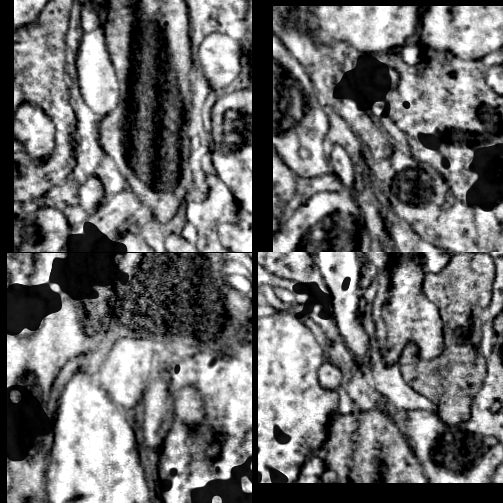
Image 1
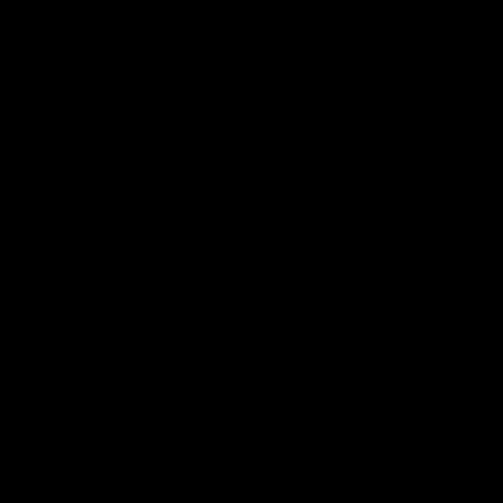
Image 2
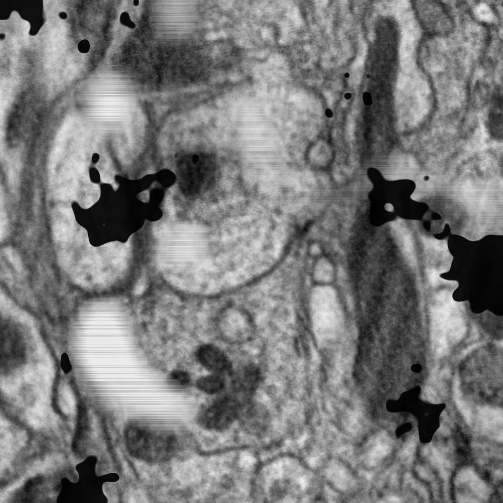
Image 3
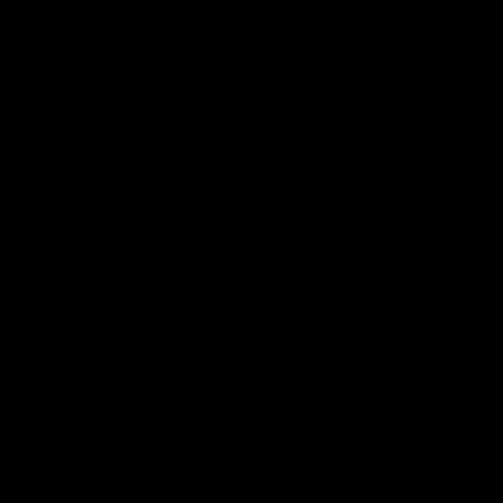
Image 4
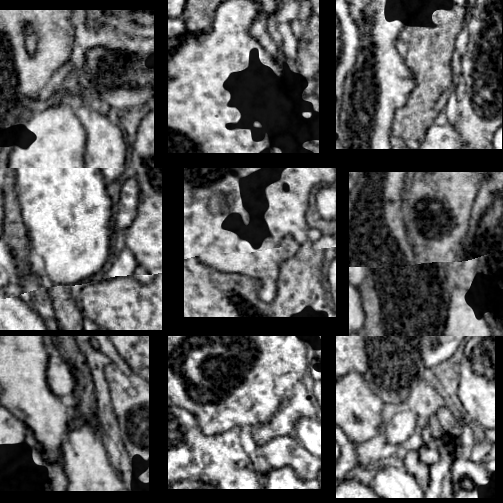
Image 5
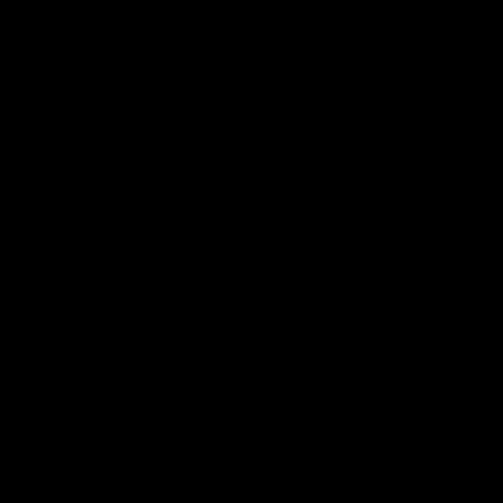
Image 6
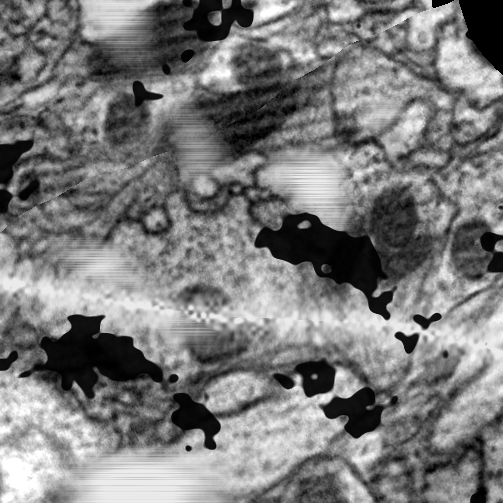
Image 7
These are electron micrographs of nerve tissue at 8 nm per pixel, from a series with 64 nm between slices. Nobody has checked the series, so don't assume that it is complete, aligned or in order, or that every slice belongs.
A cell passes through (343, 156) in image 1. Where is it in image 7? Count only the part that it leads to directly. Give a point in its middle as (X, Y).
(469, 363)

